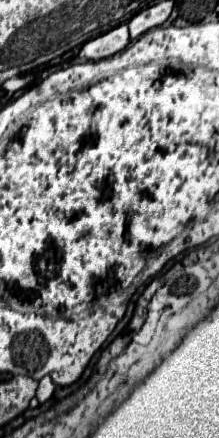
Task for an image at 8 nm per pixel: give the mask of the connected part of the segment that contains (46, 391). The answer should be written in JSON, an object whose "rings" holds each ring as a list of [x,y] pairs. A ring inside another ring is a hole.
{"rings":[[[44,376],[42,380],[40,380],[40,386],[38,386],[38,394],[36,394],[36,398],[40,400],[40,404],[44,404],[50,396],[52,396],[52,392],[54,392],[54,382],[52,382],[52,378],[50,376]]]}

